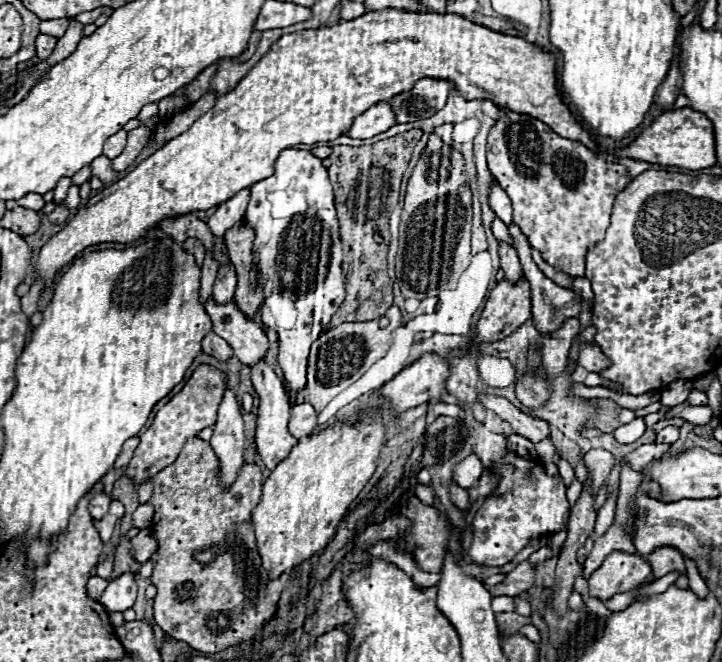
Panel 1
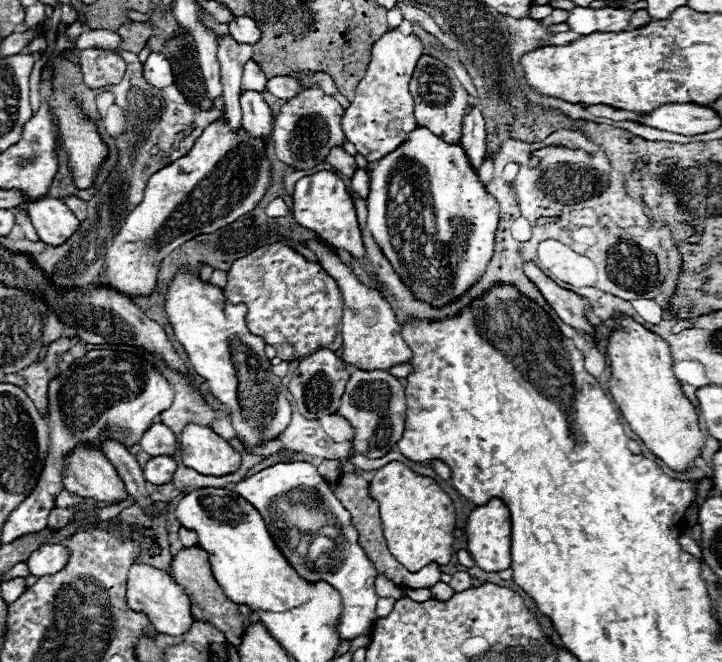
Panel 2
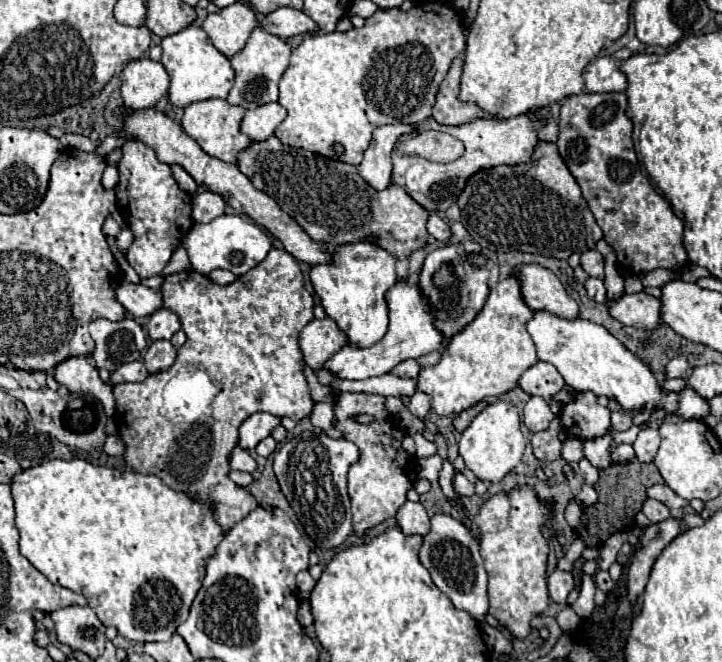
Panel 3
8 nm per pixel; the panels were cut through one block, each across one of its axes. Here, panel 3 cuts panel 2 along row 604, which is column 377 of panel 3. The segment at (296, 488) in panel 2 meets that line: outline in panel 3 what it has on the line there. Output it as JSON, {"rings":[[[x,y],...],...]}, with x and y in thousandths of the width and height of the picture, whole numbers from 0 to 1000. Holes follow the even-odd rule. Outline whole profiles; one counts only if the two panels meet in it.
{"rings":[[[551,426],[548,432],[540,435],[535,456],[540,468],[540,489],[537,489],[537,502],[532,505],[532,511],[512,526],[490,526],[479,520],[471,532],[465,532],[460,541],[452,544],[449,556],[454,562],[460,562],[468,571],[507,574],[512,568],[529,568],[540,562],[557,544],[582,541],[584,535],[593,535],[609,526],[612,505],[607,505],[607,498],[601,495],[601,480],[596,480],[593,456],[584,450],[579,432],[568,432],[565,426]]]}

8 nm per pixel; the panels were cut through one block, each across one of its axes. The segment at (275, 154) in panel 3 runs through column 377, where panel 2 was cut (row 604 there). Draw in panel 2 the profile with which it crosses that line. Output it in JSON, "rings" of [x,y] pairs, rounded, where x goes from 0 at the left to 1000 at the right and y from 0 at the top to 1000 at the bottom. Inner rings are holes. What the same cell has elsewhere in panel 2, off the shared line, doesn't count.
{"rings":[[[277,825],[266,828],[252,828],[241,843],[238,843],[238,876],[255,888],[255,894],[263,903],[266,921],[271,921],[271,937],[296,943],[321,976],[330,976],[335,970],[335,958],[341,946],[349,940],[349,924],[341,918],[341,912],[324,912],[310,894],[302,876],[294,867],[294,855],[288,849],[288,837]]]}

